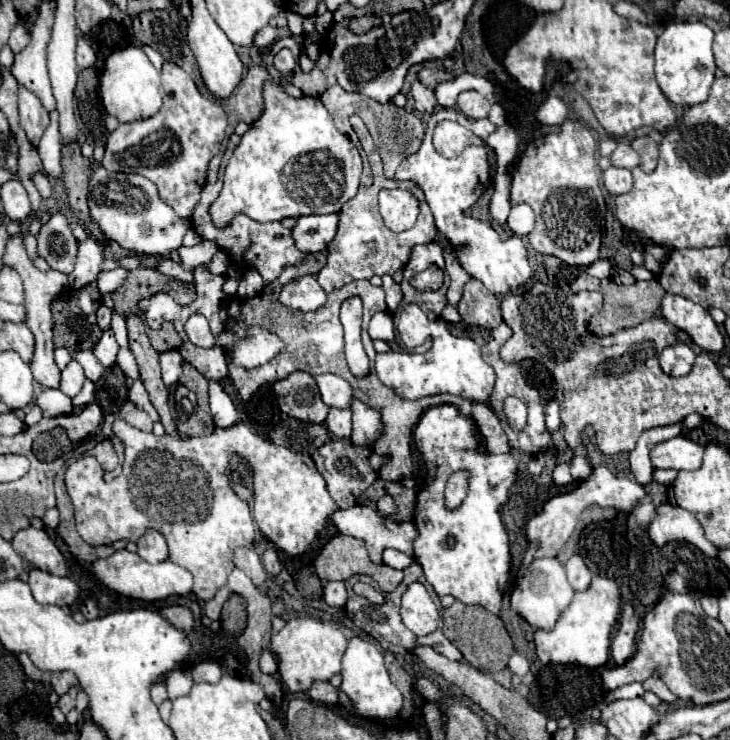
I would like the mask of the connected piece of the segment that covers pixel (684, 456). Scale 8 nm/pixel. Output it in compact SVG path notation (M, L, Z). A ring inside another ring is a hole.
M676 436L656 444L650 452L654 468L672 468L672 470L696 470L702 464L702 444Z

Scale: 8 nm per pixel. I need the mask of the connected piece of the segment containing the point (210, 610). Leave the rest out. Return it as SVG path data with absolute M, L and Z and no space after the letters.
M220 588L220 592L214 596L214 600L208 600L208 602L204 604L204 614L206 614L210 620L218 620L220 608L222 608L224 600L226 600L230 594L232 594L232 592L224 592L224 588Z

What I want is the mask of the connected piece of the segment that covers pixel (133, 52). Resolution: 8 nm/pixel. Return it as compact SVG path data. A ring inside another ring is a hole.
M128 46L116 50L106 58L100 76L100 98L108 114L116 116L118 122L136 122L154 116L160 110L160 72L152 66L140 46Z

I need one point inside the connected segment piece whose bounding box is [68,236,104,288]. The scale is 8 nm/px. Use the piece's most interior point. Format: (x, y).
(89, 254)

